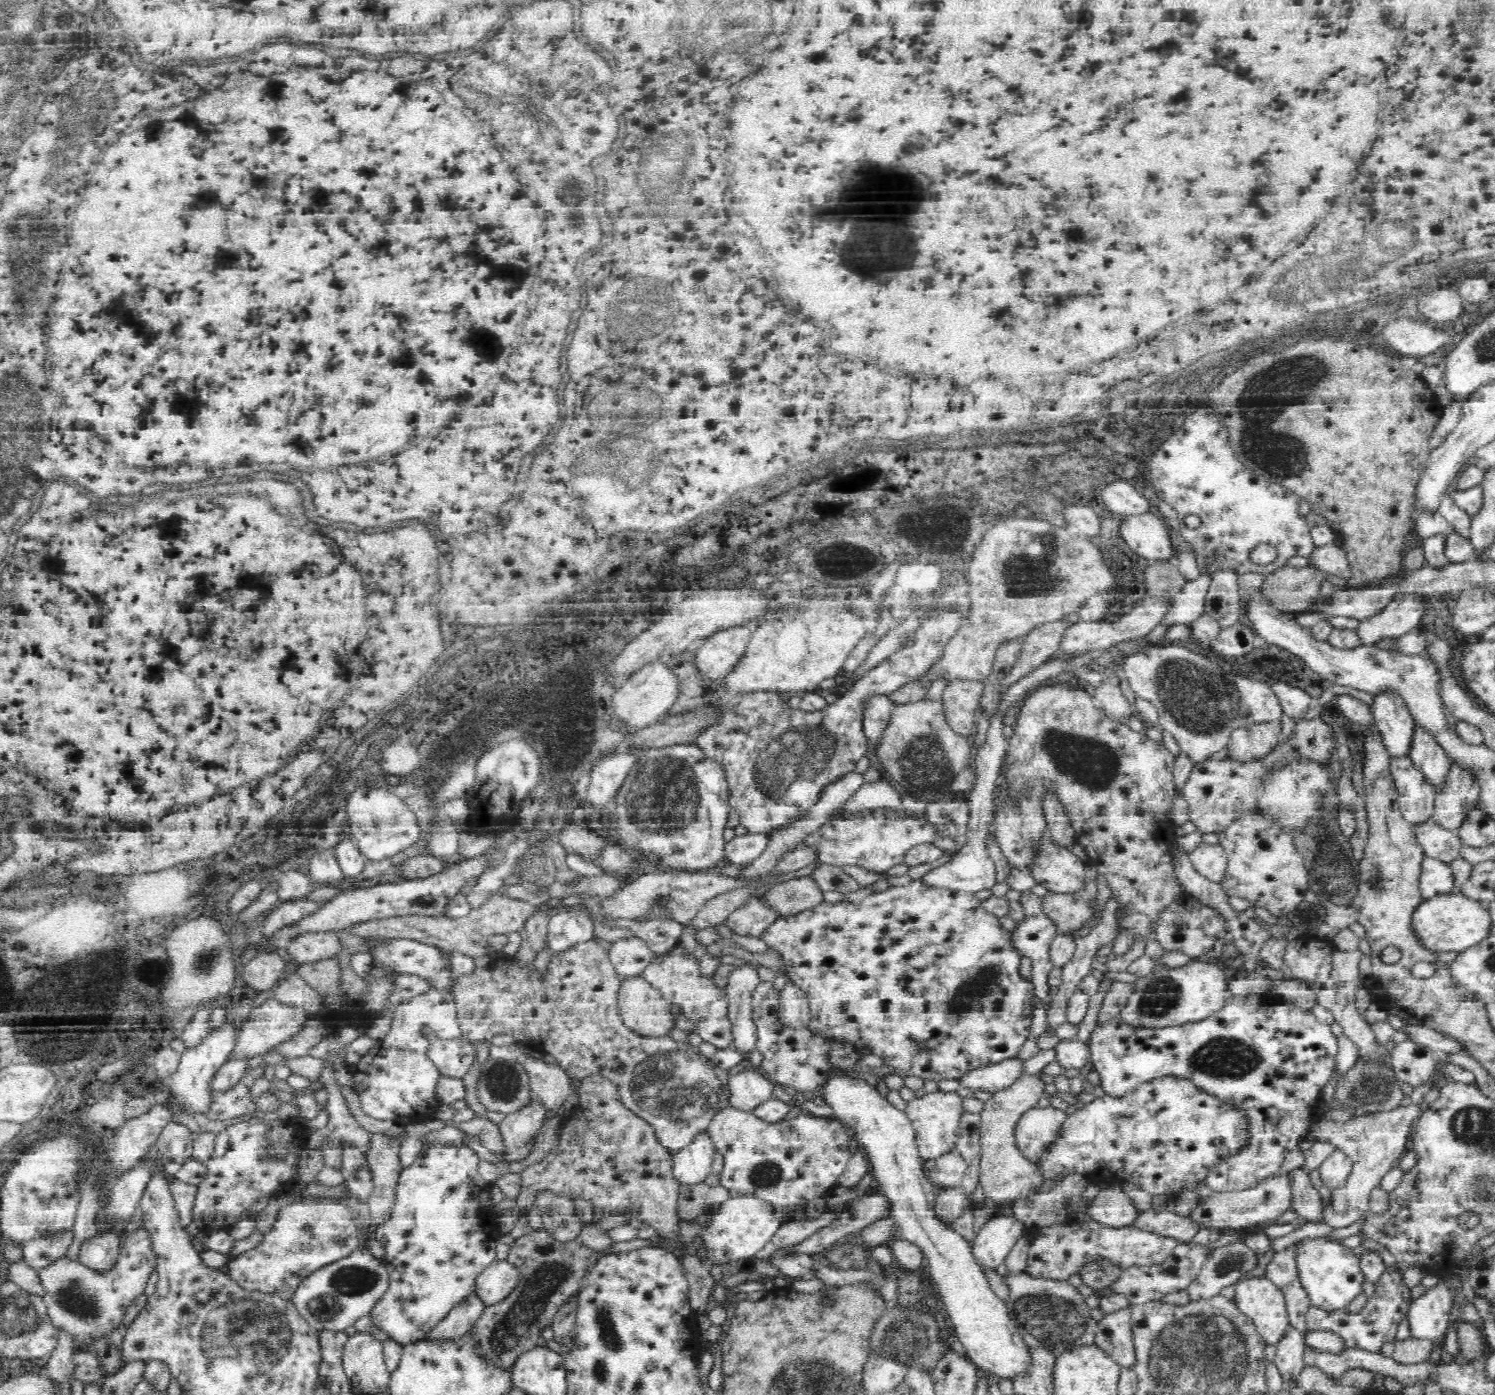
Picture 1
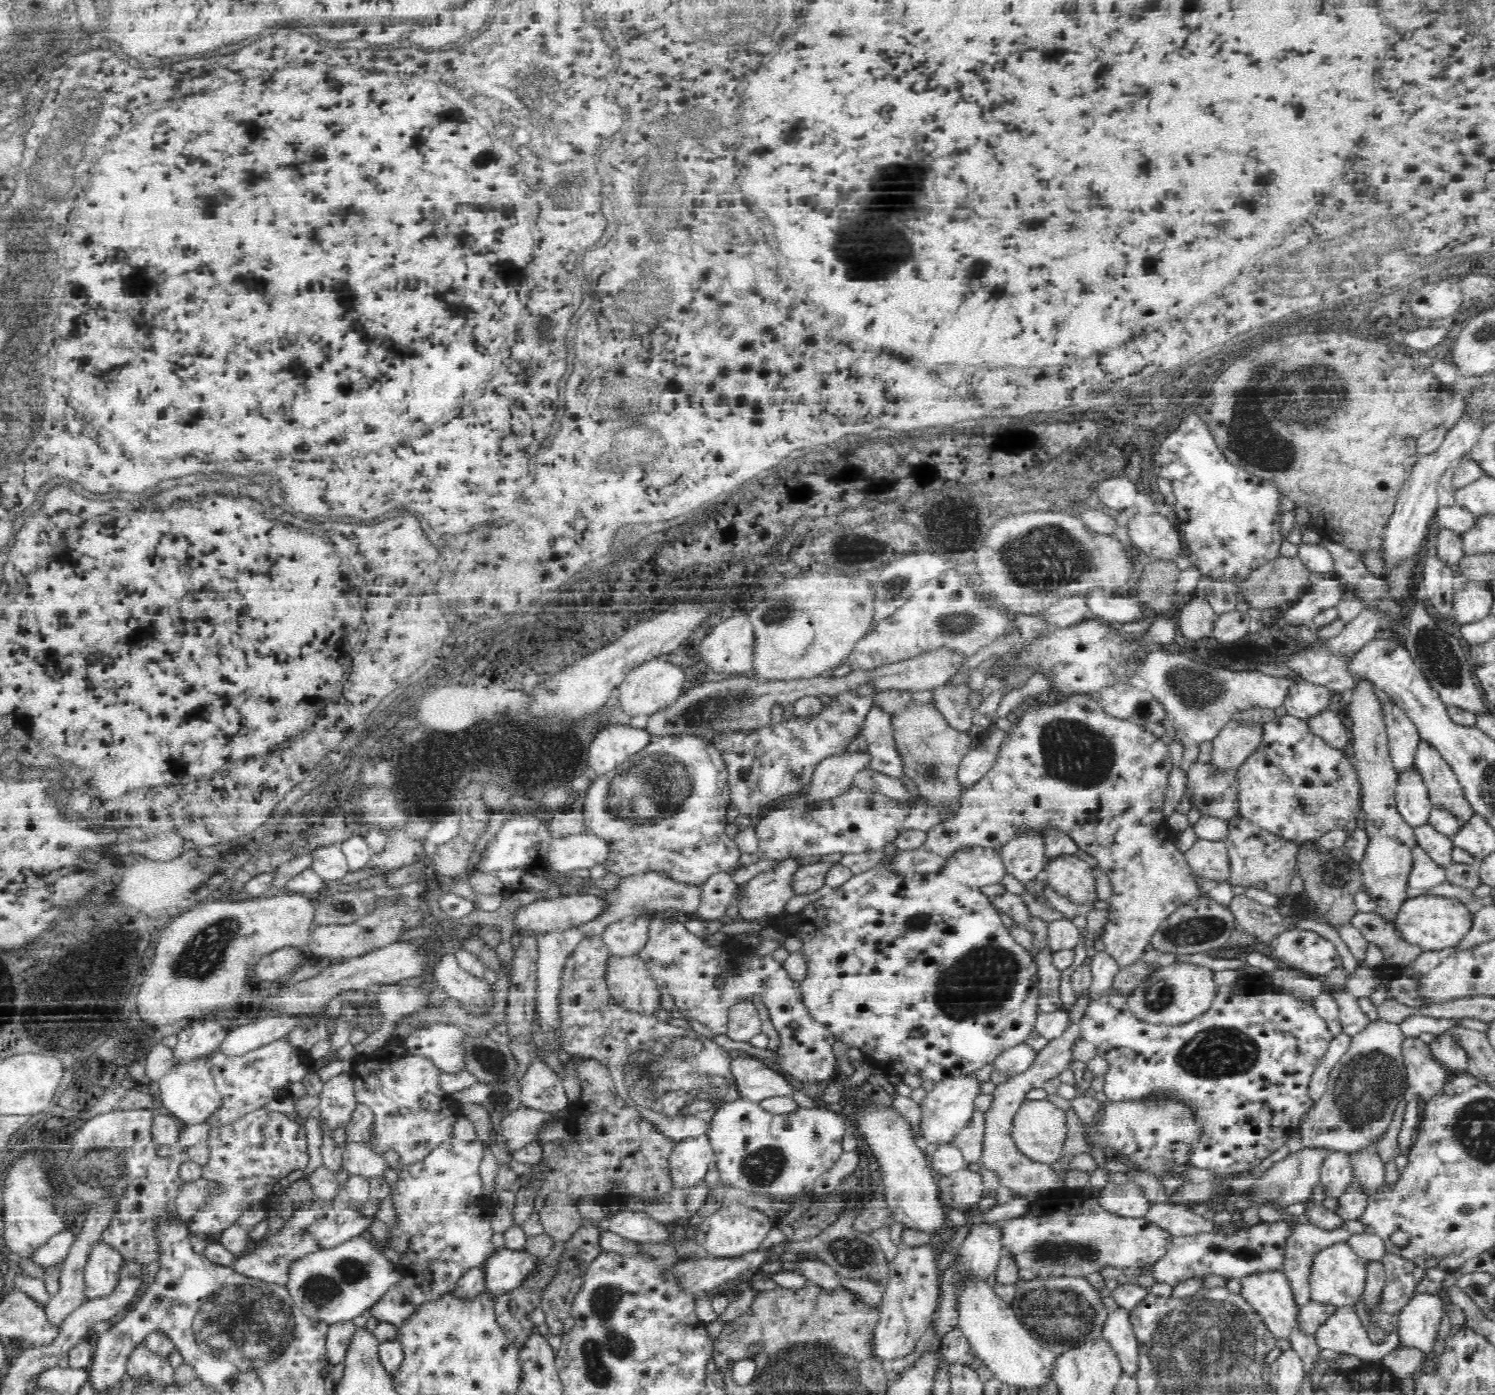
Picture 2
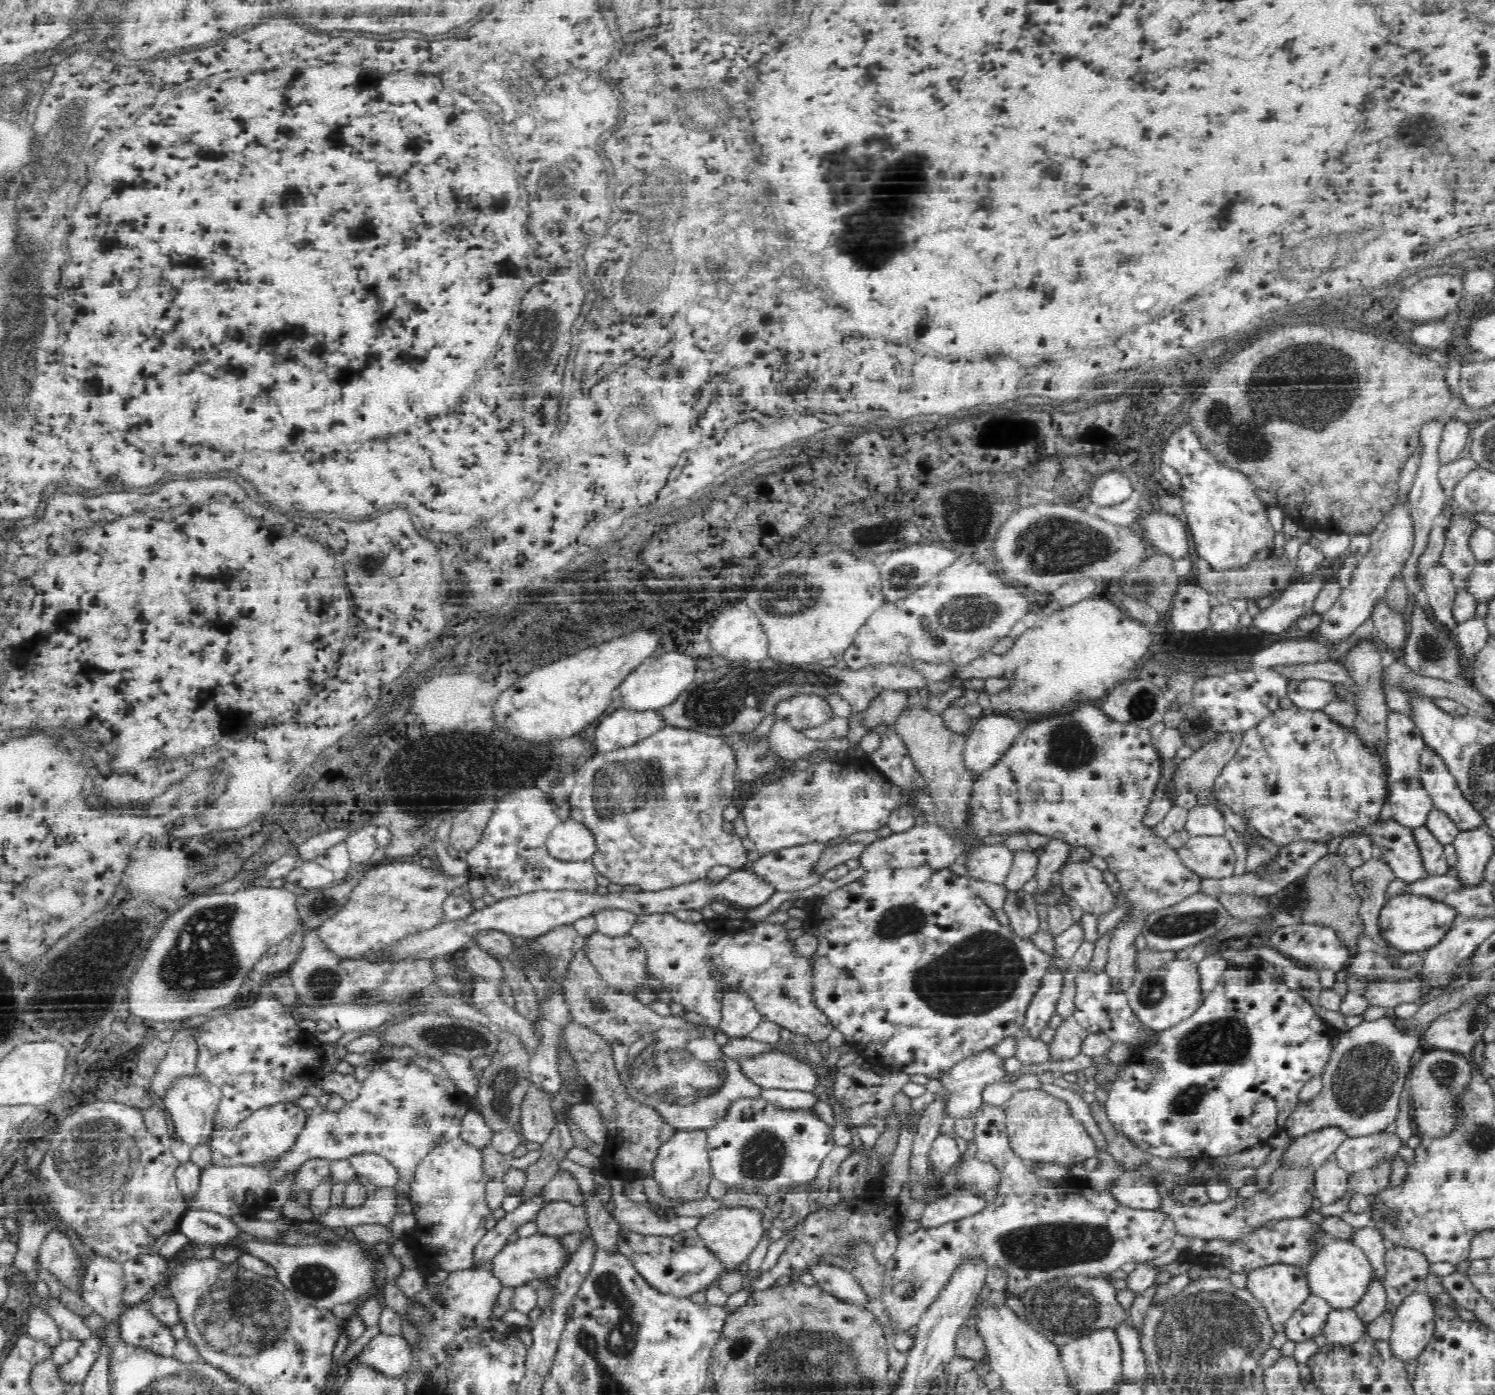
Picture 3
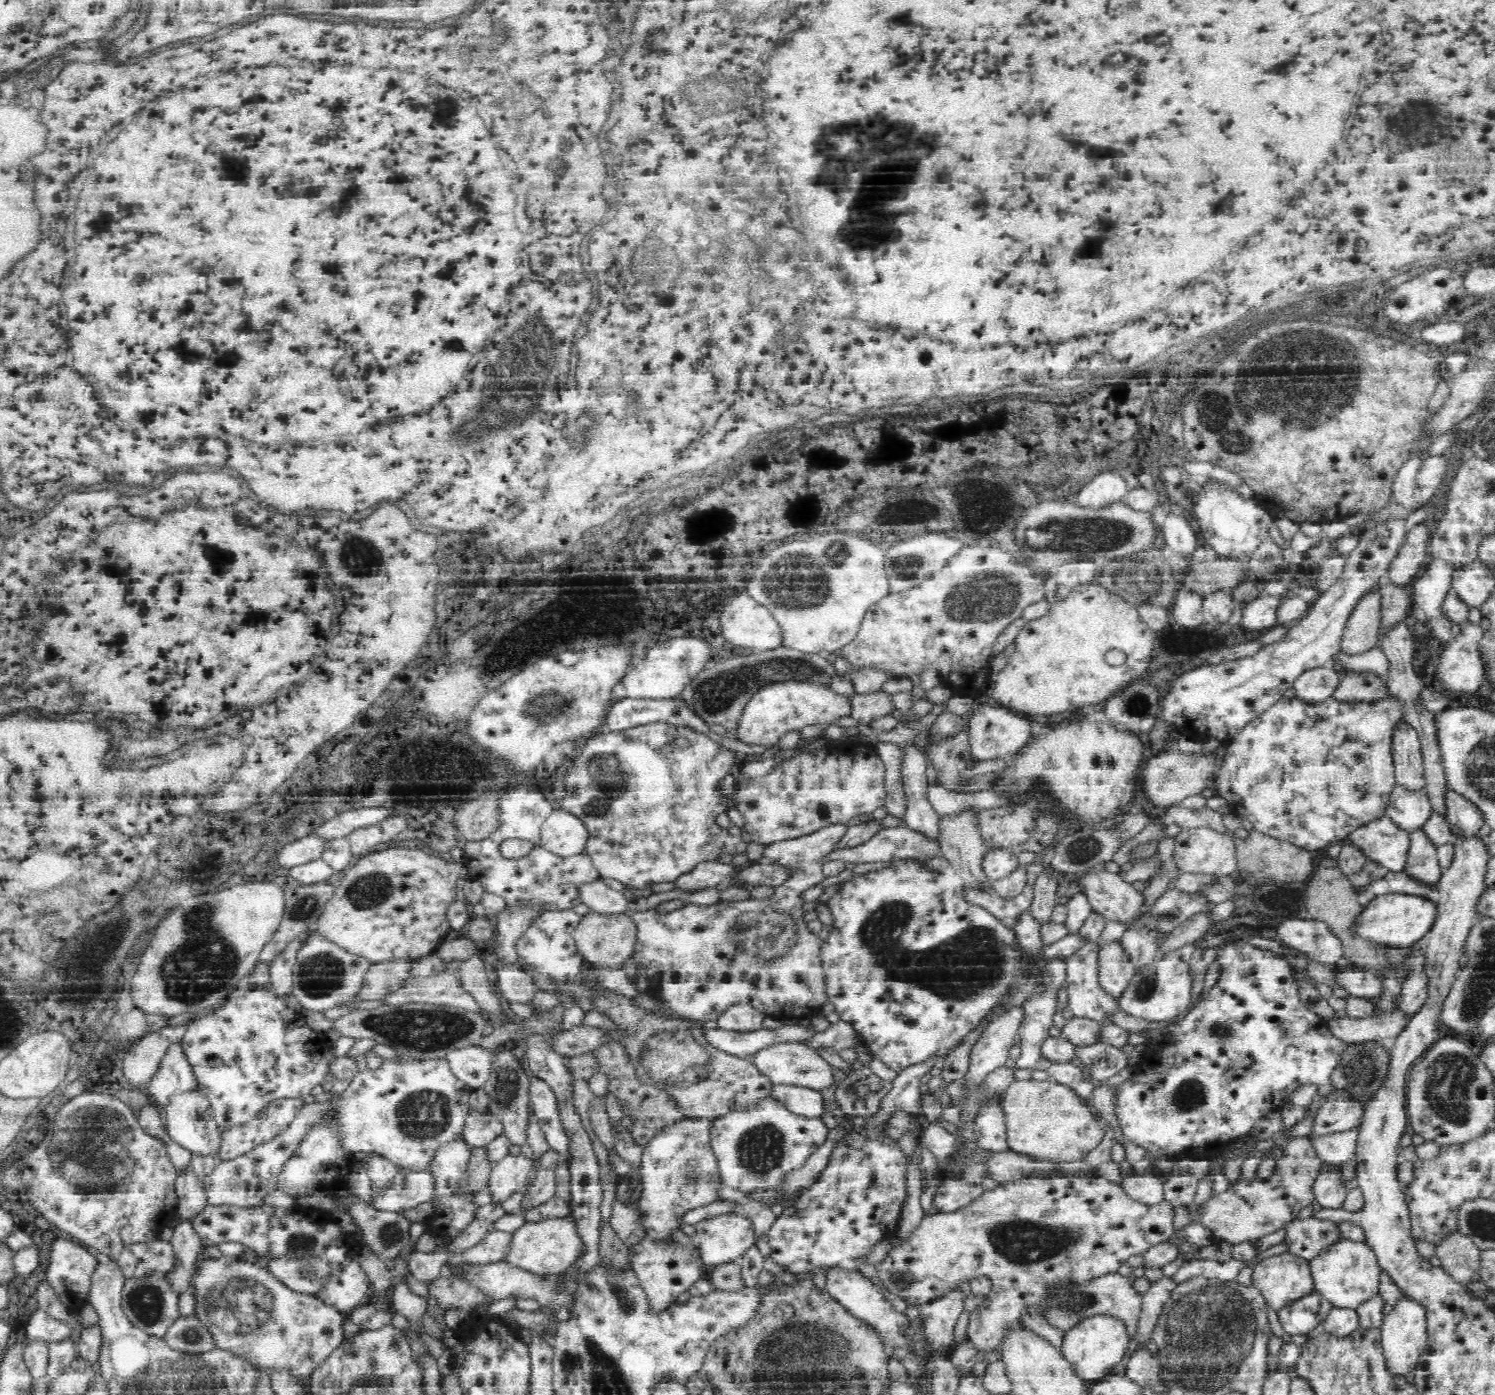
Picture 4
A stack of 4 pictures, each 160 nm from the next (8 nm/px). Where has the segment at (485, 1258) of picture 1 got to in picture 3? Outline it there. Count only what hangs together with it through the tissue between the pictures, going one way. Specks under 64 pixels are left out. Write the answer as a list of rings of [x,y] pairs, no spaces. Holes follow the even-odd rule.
[[[457,1137],[430,1152],[418,1164],[411,1182],[405,1185],[416,1222],[415,1227],[407,1232],[404,1241],[410,1249],[409,1255],[414,1257],[415,1268],[418,1268],[424,1277],[429,1275],[429,1270],[430,1273],[436,1270],[446,1270],[450,1274],[470,1269],[476,1246],[489,1233],[486,1229],[486,1222],[490,1220],[493,1210],[485,1199],[487,1183],[482,1166],[484,1162],[481,1150],[461,1137]]]

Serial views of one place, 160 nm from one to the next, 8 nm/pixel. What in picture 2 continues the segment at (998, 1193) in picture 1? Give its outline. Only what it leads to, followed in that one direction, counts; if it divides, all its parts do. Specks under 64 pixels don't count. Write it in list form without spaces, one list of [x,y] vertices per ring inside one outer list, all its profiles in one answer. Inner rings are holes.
[[[1082,997],[1073,1004],[1073,1009],[1069,1012],[1072,1024],[1064,1031],[1062,1036],[1051,1040],[1034,1059],[1034,1064],[1016,1076],[1011,1076],[1007,1081],[995,1085],[992,1093],[993,1102],[985,1113],[985,1132],[983,1137],[983,1152],[981,1154],[981,1164],[986,1168],[986,1172],[994,1172],[998,1177],[999,1185],[1008,1188],[1014,1197],[1034,1199],[1049,1196],[1051,1190],[1059,1188],[1059,1176],[1048,1164],[1035,1162],[1025,1154],[1022,1154],[1012,1139],[1012,1126],[1014,1126],[1014,1116],[1022,1108],[1024,1102],[1028,1102],[1026,1094],[1032,1090],[1042,1088],[1042,1084],[1050,1078],[1057,1078],[1060,1072],[1066,1070],[1072,1062],[1072,1051],[1070,1046],[1080,1039],[1079,1021],[1086,1010],[1086,997]]]

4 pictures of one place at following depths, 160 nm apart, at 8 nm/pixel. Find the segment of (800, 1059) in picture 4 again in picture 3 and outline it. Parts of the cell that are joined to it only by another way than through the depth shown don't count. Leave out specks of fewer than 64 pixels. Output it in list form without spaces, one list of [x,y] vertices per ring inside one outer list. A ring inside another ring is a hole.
[[[778,1050],[748,1054],[734,1059],[740,1072],[752,1085],[764,1090],[794,1090],[813,1093],[818,1075],[808,1065]]]

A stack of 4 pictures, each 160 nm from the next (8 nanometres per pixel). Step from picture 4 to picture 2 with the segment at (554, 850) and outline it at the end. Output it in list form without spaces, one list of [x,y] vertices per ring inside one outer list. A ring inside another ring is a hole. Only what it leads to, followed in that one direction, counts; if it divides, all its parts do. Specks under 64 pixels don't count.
[[[593,833],[576,835],[552,841],[547,851],[548,869],[556,872],[568,872],[578,868],[590,869],[596,864],[606,864],[609,859],[609,841]]]

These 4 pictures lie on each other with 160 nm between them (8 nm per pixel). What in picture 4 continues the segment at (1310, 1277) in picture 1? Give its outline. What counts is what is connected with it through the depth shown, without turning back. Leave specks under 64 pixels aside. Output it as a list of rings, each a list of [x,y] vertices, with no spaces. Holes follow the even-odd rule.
[[[1339,1239],[1309,1260],[1309,1265],[1314,1292],[1322,1295],[1336,1307],[1355,1309],[1370,1296],[1379,1294],[1378,1276],[1381,1266],[1366,1242]]]

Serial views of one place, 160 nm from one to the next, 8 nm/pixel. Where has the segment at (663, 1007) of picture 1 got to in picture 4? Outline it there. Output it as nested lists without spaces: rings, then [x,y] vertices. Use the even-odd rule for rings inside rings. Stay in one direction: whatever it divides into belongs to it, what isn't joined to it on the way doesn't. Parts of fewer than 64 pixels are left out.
[[[591,914],[572,934],[575,947],[584,962],[598,968],[606,968],[606,970],[620,970],[622,966],[626,966],[630,958],[635,958],[637,936],[638,929],[631,921],[629,914],[622,914],[612,920]]]

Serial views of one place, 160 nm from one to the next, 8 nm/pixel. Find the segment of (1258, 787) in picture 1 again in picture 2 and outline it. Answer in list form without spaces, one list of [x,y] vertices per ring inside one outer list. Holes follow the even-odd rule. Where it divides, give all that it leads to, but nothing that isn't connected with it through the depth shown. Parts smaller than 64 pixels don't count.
[[[1327,708],[1314,716],[1304,720],[1306,730],[1314,740],[1322,741],[1330,749],[1346,751],[1349,741],[1350,731],[1340,721],[1340,717],[1334,711]],[[1189,764],[1187,791],[1191,808],[1200,818],[1229,821],[1241,814],[1238,770],[1218,769],[1214,764]]]

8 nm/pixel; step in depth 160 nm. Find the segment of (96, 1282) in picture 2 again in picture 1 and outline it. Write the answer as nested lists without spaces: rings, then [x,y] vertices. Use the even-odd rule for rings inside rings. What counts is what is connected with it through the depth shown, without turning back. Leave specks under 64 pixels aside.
[[[113,1228],[107,1233],[100,1232],[85,1240],[80,1246],[77,1259],[88,1268],[108,1270],[118,1259],[122,1243],[119,1228]]]

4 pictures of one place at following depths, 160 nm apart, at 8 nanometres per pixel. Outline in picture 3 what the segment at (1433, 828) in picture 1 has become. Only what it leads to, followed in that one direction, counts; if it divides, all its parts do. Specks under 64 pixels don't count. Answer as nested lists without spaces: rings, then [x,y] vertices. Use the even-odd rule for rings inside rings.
[[[1426,825],[1419,826],[1412,831],[1425,859],[1426,870],[1429,870],[1432,876],[1449,873],[1450,865],[1444,854],[1444,845],[1438,840],[1438,837],[1434,836]]]

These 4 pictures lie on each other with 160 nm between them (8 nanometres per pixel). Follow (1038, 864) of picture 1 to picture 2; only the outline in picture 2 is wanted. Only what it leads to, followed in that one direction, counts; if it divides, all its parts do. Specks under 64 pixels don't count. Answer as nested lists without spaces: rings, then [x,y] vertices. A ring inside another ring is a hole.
[[[1060,854],[1045,861],[1041,877],[1046,886],[1063,894],[1070,903],[1088,909],[1096,901],[1093,868],[1078,856]]]

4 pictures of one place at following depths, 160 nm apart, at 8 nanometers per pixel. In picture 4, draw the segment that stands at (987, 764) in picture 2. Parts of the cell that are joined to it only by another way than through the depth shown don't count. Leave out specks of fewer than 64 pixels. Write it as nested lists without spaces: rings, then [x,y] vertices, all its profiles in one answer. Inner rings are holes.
[[[989,703],[974,709],[974,713],[970,716],[967,735],[972,760],[974,762],[988,762],[988,760],[1006,757],[1010,753],[1020,750],[1032,735],[1032,731],[1030,730],[1030,722],[1024,720],[1024,715]]]

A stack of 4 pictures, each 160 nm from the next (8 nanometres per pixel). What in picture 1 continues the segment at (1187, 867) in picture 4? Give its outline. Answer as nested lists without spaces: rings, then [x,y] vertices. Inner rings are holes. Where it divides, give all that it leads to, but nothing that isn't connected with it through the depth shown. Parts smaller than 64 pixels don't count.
[[[1202,843],[1189,852],[1189,857],[1196,871],[1206,880],[1219,883],[1224,878],[1229,862],[1225,850],[1219,844]]]

